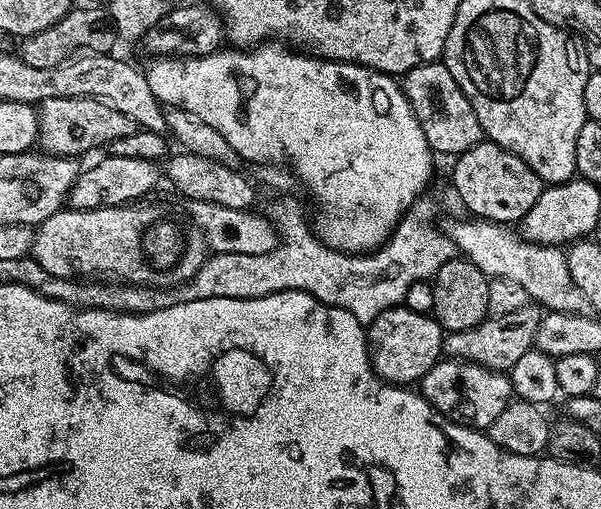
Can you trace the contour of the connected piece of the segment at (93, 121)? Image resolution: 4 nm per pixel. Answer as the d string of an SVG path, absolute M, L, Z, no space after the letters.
M45 99L38 104L37 116L37 143L48 155L80 157L94 147L106 148L115 138L125 137L137 130L125 113L117 113L117 109L105 105L100 99Z

